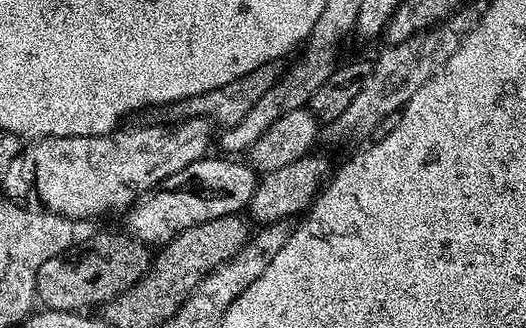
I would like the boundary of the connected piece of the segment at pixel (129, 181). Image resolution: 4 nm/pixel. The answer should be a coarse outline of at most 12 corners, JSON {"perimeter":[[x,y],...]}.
{"perimeter":[[206,118],[24,147],[50,214],[133,205],[214,145]]}

